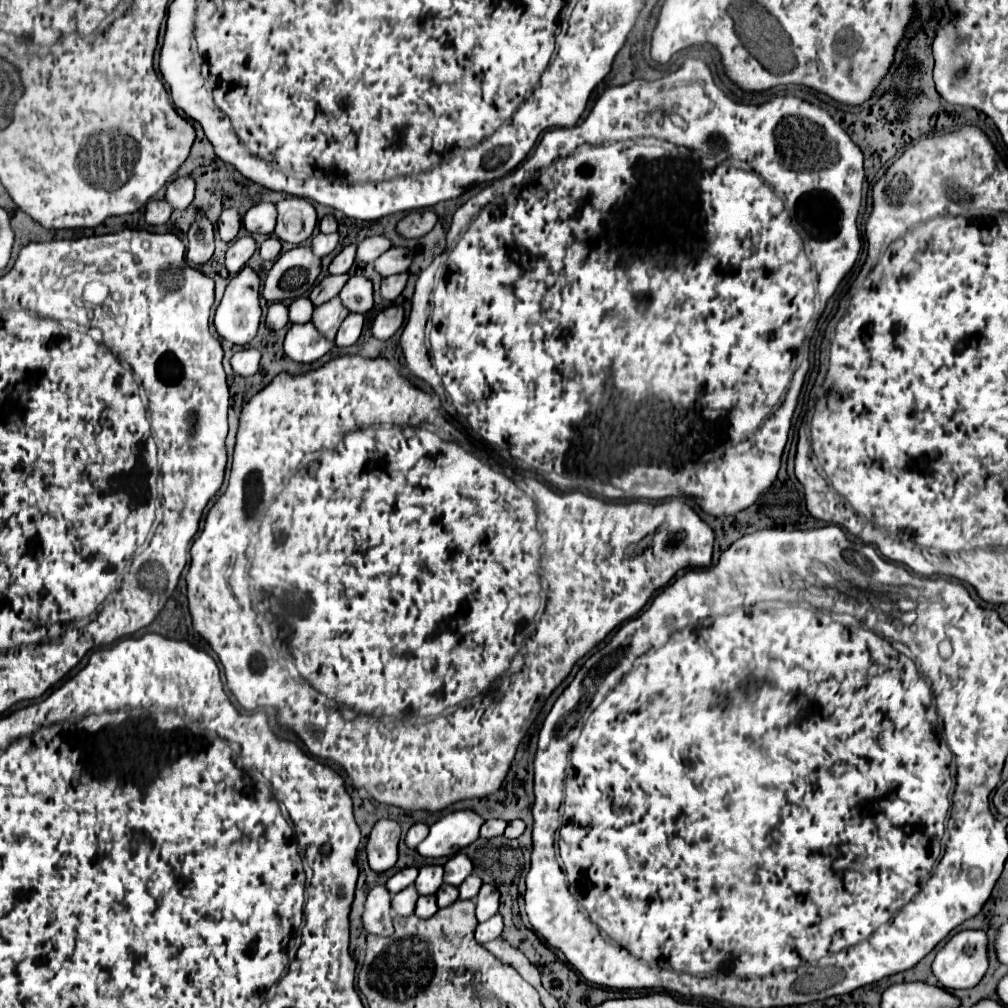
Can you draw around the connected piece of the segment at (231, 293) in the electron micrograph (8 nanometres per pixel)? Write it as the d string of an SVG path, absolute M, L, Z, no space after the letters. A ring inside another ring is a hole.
M244 266L234 278L232 282L226 286L226 292L224 292L224 298L220 302L220 306L216 308L216 316L214 316L214 326L216 326L216 332L220 334L220 338L232 342L232 344L238 344L238 346L244 346L248 342L254 340L256 332L258 332L258 322L260 322L260 298L258 298L258 286L260 286L260 280L256 276L256 272L248 266Z

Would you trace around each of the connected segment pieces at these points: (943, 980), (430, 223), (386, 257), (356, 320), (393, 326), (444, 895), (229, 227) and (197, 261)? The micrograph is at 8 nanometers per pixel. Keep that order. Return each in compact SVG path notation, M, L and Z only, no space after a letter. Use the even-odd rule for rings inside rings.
M962 930L954 934L938 952L932 962L932 972L940 986L946 990L974 988L986 968L986 934L982 930Z
M414 212L404 216L398 224L396 224L396 232L402 238L420 238L424 234L428 234L436 224L436 214L434 212Z
M390 248L378 260L374 260L374 270L382 278L386 278L386 276L392 276L392 274L406 272L410 262L412 262L412 258L410 258L408 250L404 250L404 248Z
M350 314L350 316L342 322L342 326L340 326L338 334L336 334L334 344L340 346L340 348L356 344L356 340L358 340L360 334L362 334L362 326L364 326L364 316L362 316L362 314Z
M388 306L384 308L376 318L374 318L374 324L372 324L372 334L374 338L378 340L388 340L390 336L394 336L400 326L404 324L404 310L402 306Z
M442 884L440 886L440 892L436 892L436 898L438 898L438 906L440 908L446 908L452 902L458 900L458 888L456 886L450 886L450 884Z
M228 208L222 212L220 220L218 220L218 232L220 232L220 238L224 242L230 242L238 236L238 230L240 230L240 214L234 210L234 208Z
M206 218L196 220L188 232L188 240L190 240L188 252L186 252L188 264L192 266L206 264L214 252L214 230L210 220Z

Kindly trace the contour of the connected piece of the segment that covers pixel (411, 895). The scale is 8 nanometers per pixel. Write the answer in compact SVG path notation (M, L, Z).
M414 886L404 888L402 892L398 892L398 894L392 896L392 910L394 910L398 916L410 916L410 914L414 914L418 896L420 896L420 894L416 892Z

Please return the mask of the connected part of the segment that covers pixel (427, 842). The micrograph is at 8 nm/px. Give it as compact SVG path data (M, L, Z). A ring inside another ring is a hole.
M472 810L452 812L430 826L430 834L418 844L418 854L424 858L454 856L478 838L484 820Z

